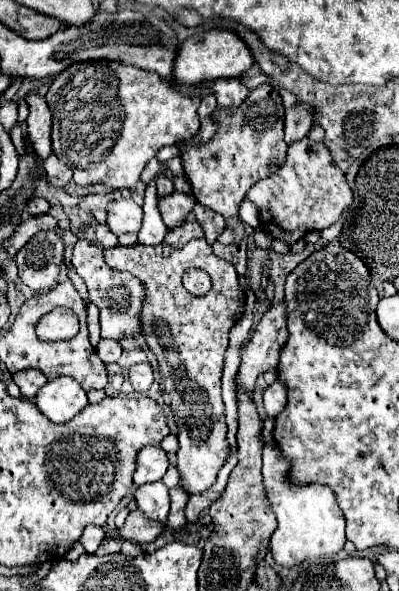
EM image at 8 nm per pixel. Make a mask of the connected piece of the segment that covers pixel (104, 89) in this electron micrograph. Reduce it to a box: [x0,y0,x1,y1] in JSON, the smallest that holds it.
[46,61,200,189]

